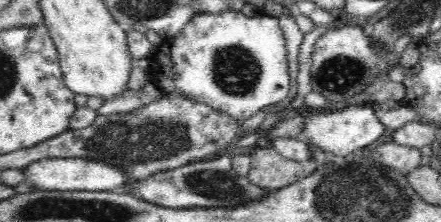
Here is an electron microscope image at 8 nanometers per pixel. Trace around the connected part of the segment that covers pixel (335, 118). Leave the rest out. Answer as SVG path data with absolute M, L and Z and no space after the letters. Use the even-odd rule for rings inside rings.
M355 104L351 106L347 106L342 110L335 111L327 111L324 110L312 112L306 119L306 125L302 128L302 134L298 137L298 139L306 140L309 144L312 144L314 147L320 147L322 152L334 153L334 155L342 155L342 159L344 160L344 155L348 155L348 153L352 154L354 151L362 151L362 147L371 146L374 142L377 142L378 139L384 134L387 130L384 124L380 123L378 116L375 114L374 110L375 105L372 104Z

